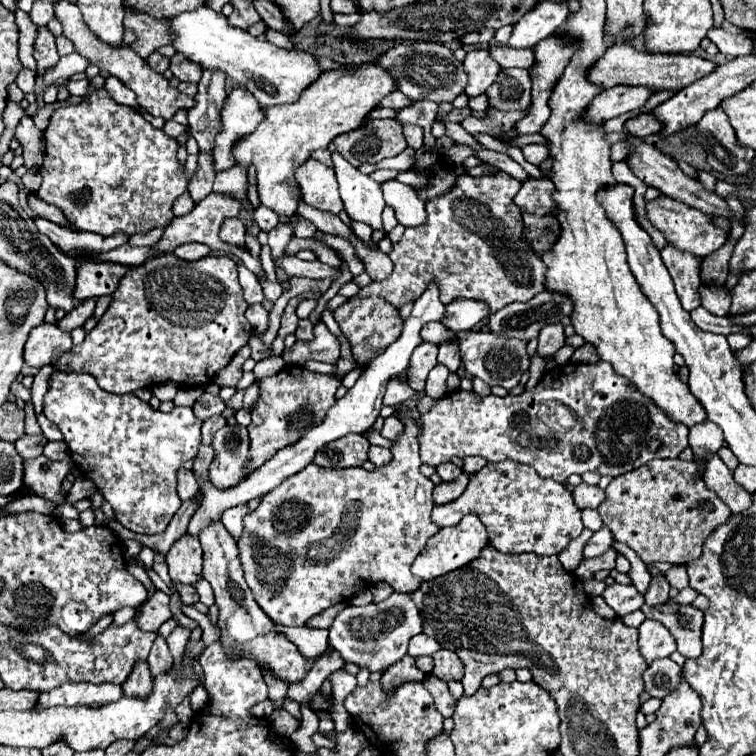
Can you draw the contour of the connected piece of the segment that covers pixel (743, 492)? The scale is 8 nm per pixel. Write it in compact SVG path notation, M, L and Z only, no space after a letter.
M709 455L703 481L711 491L715 491L721 497L721 501L731 509L733 515L743 513L753 505L753 493L735 483L733 471L727 469L727 465L719 459L719 455Z

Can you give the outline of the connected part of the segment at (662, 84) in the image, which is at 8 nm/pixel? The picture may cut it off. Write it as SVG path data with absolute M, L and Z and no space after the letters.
M615 43L607 49L603 57L599 57L589 69L587 69L587 81L597 87L615 87L615 85L641 85L657 91L679 91L697 79L703 79L705 75L713 73L717 69L717 63L705 61L695 55L649 55L643 51L635 51L633 47L625 43Z

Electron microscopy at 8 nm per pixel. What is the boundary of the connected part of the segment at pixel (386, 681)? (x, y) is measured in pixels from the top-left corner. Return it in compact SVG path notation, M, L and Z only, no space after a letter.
M407 655L407 659L401 659L401 663L395 663L393 667L389 667L389 671L383 673L381 677L381 685L385 691L395 691L397 687L405 685L405 683L415 683L415 681L423 681L427 675L417 669L415 659Z

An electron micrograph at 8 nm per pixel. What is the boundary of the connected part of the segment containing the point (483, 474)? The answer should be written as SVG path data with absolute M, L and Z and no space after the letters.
M509 461L487 463L481 471L471 475L465 493L459 499L455 499L453 503L435 507L433 513L431 513L431 519L437 527L443 529L443 527L457 525L461 521L461 517L469 511L477 511L483 525L487 527L491 545L497 551L503 551L503 553L531 551L531 553L537 553L537 555L559 555L583 531L581 511L575 509L575 503L573 503L573 497L571 497L569 489L563 483L557 483L553 479L541 479L533 471L533 467L521 467L521 463L509 463Z

